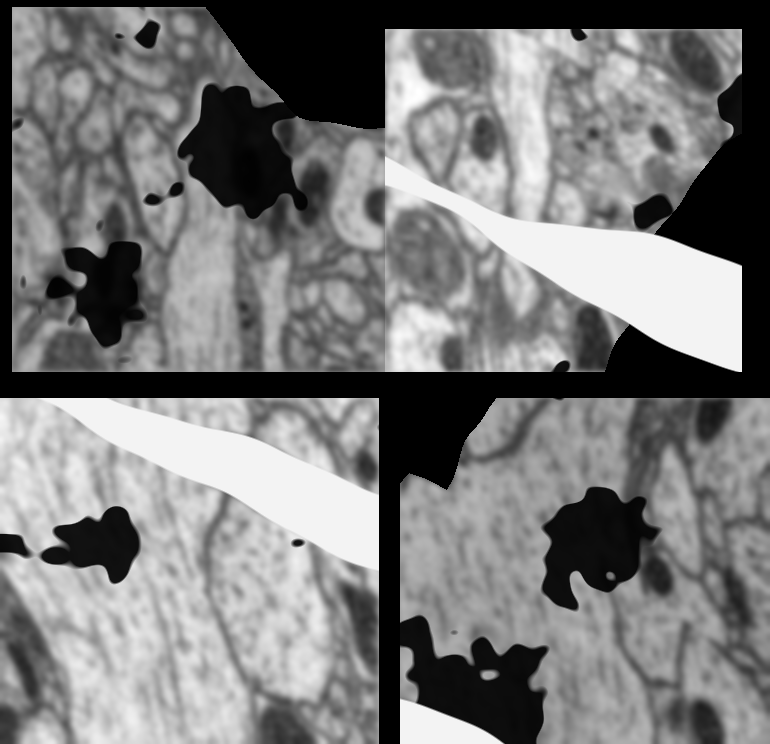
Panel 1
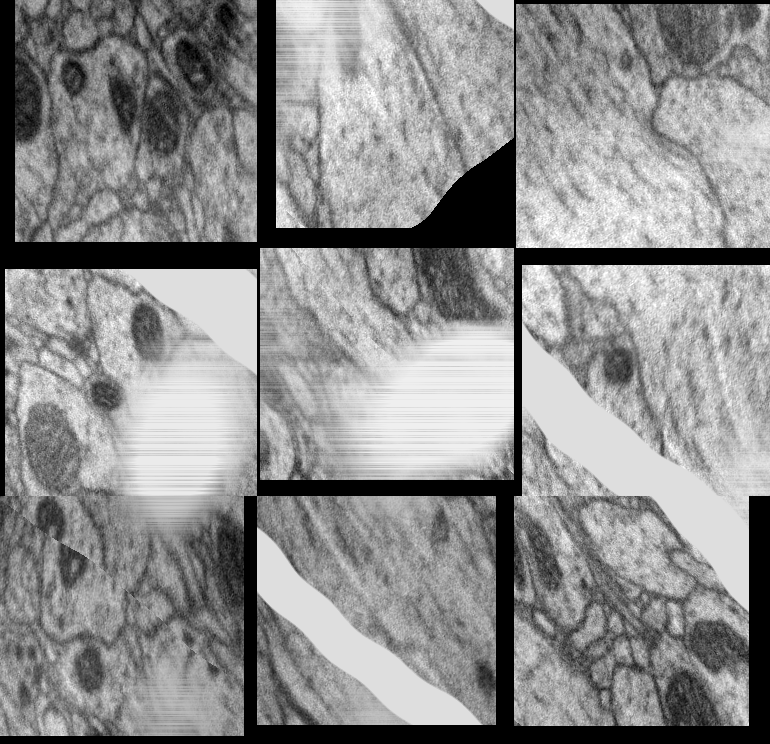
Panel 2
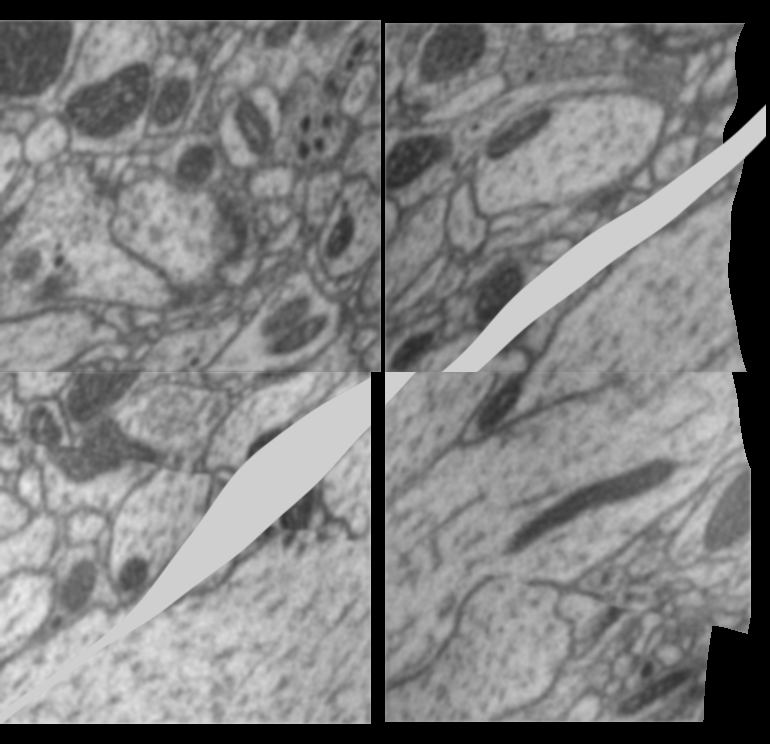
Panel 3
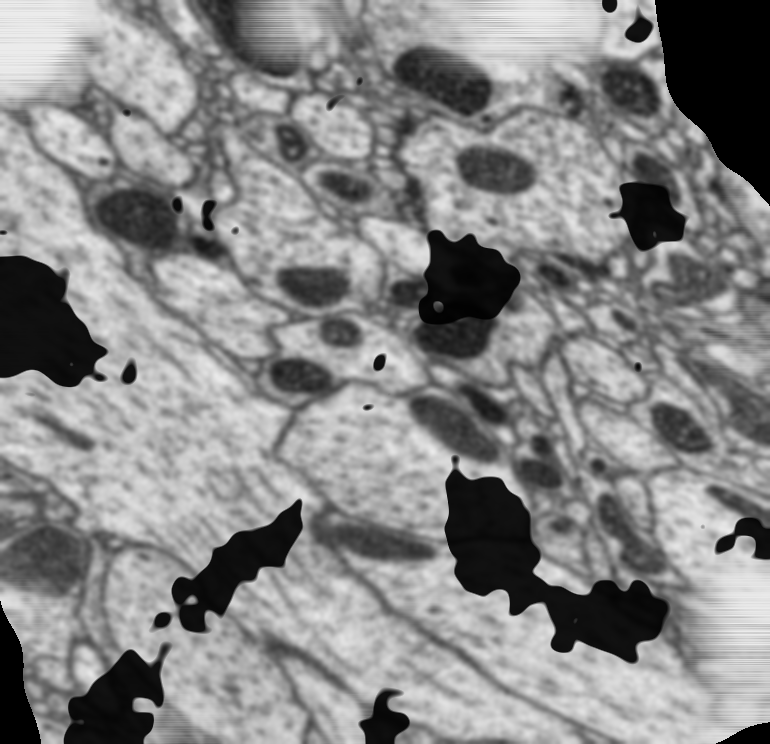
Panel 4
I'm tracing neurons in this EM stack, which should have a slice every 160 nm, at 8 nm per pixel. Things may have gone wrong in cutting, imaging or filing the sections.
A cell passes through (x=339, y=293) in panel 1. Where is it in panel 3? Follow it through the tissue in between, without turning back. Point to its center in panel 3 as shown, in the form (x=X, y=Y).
(x=49, y=136)

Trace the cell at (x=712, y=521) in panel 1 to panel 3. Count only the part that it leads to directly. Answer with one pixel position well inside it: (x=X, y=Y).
(x=33, y=548)

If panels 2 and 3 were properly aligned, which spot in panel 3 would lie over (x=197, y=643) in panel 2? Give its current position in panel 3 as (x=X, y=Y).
(x=499, y=214)

